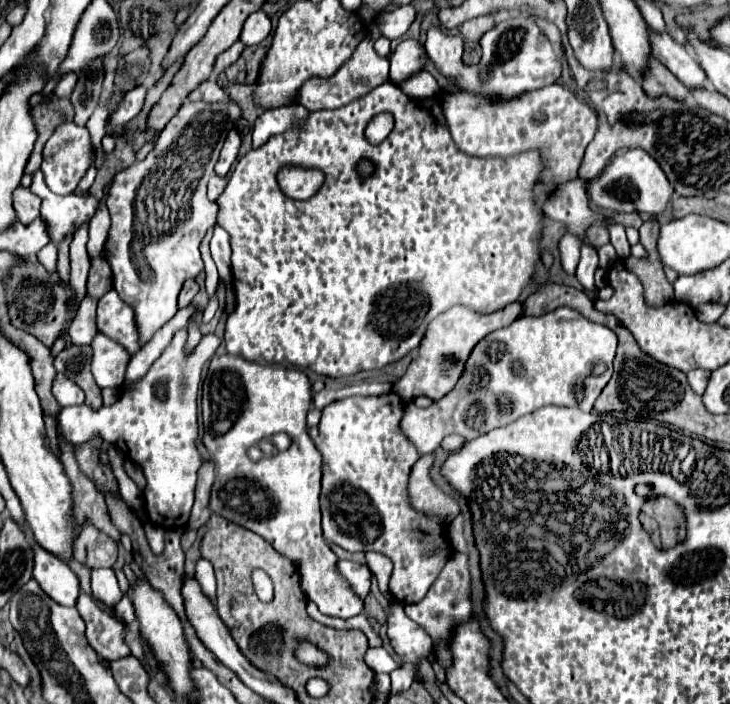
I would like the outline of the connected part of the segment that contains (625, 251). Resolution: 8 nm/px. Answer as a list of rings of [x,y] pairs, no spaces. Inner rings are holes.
[[[613,223],[613,225],[609,227],[609,232],[610,243],[612,243],[613,247],[615,248],[618,257],[625,258],[630,256],[631,246],[627,241],[627,237],[625,237],[624,227],[617,225],[617,223]]]

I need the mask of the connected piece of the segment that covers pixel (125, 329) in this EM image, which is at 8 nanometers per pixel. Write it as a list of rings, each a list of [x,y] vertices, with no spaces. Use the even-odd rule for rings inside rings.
[[[111,289],[97,303],[96,325],[99,333],[119,341],[127,351],[139,351],[143,343],[139,341],[135,313],[123,302],[118,293]]]

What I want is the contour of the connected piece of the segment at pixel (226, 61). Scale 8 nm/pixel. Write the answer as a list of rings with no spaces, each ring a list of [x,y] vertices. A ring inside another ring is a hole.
[[[237,41],[233,47],[229,47],[227,51],[223,51],[217,57],[217,61],[215,61],[215,73],[221,73],[225,67],[229,67],[231,63],[235,63],[239,59],[239,55],[243,53],[243,49],[245,49],[245,45],[241,41]]]

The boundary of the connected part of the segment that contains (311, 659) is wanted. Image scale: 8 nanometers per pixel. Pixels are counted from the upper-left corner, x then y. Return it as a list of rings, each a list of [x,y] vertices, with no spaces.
[[[299,643],[299,649],[297,649],[297,657],[307,663],[307,665],[317,665],[317,667],[323,667],[327,665],[327,655],[323,651],[319,651],[315,645],[311,643]]]

